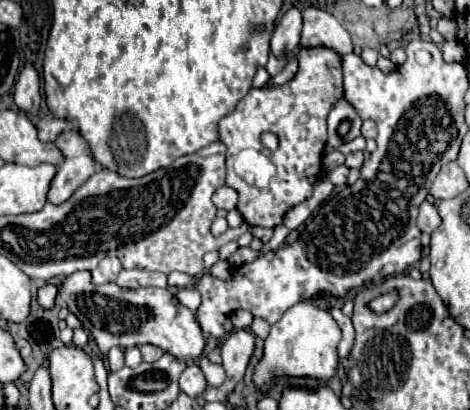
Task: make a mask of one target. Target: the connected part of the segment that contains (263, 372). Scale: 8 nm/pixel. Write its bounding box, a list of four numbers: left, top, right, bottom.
[252,302,340,394]

